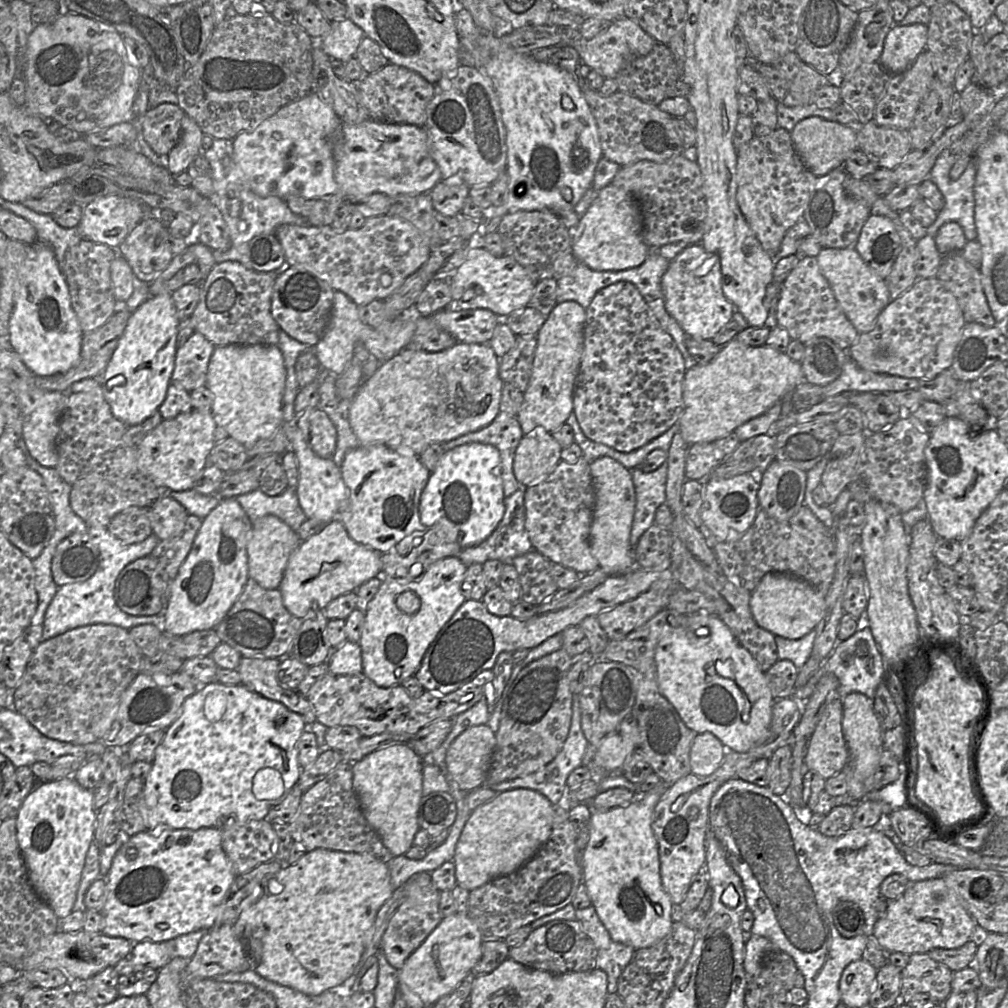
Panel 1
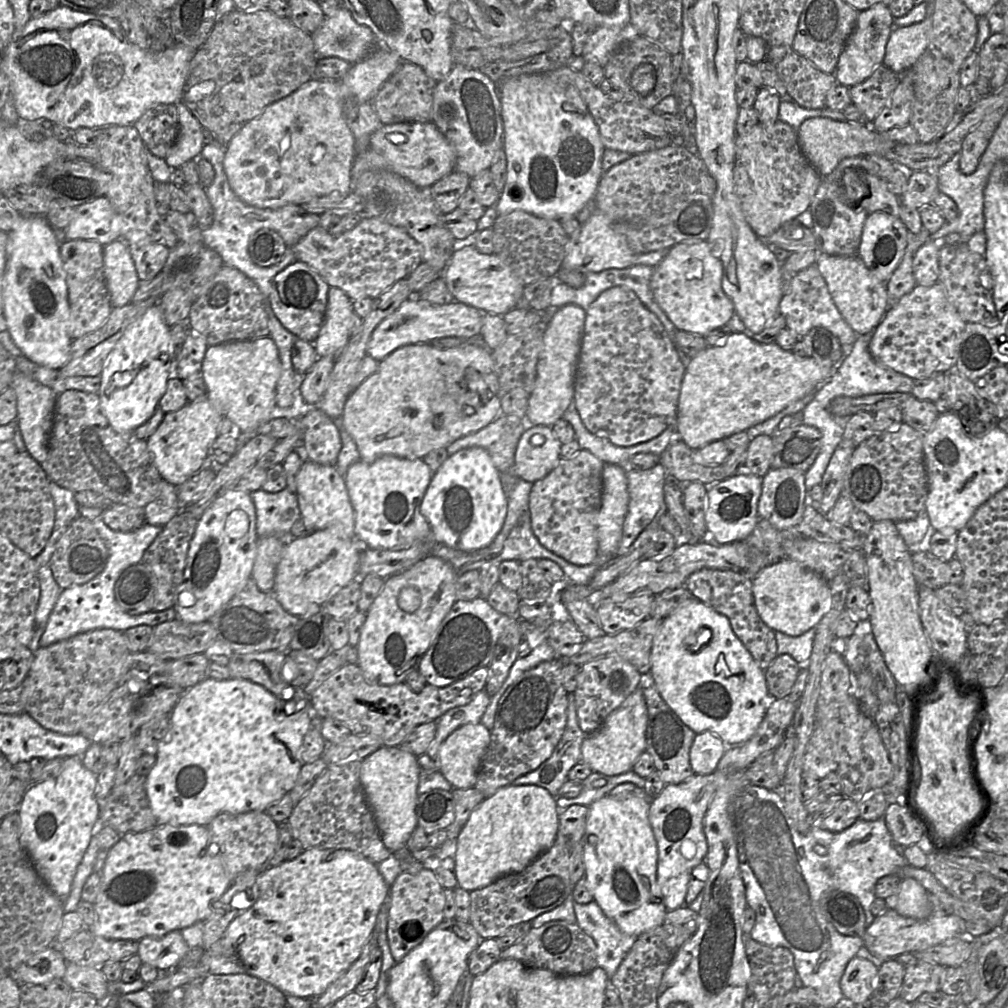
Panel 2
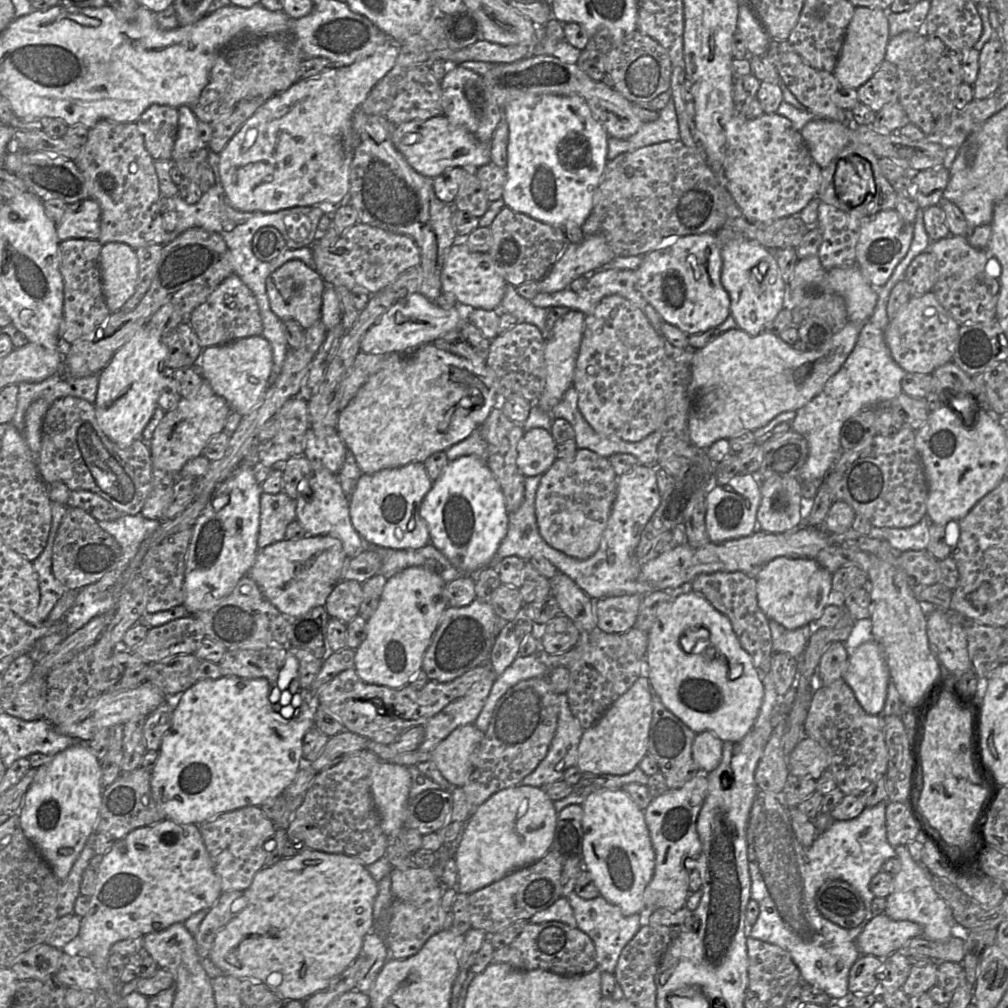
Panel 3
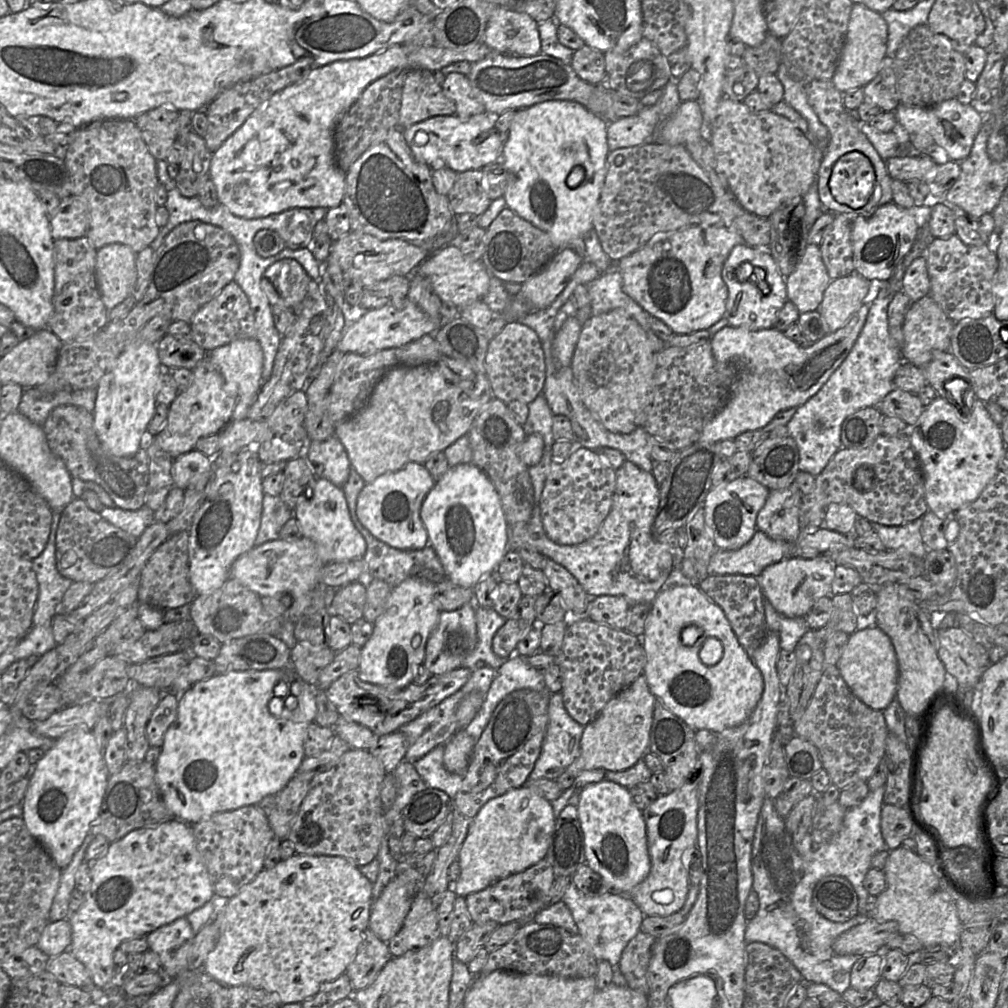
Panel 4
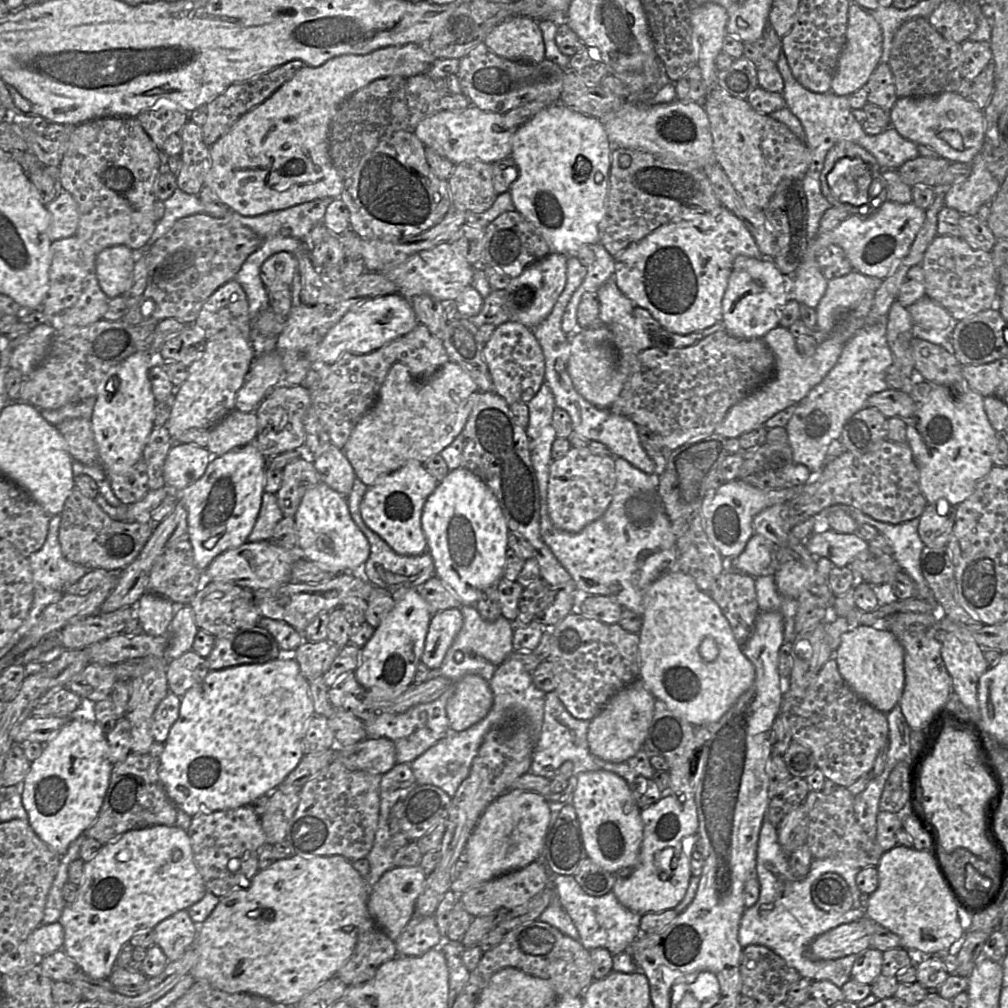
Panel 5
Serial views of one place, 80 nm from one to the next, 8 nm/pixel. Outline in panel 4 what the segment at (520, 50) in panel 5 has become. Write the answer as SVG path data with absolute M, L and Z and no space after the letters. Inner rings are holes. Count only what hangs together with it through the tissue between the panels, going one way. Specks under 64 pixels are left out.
M500 6L488 20L483 43L503 55L527 57L541 53L538 23L525 13Z

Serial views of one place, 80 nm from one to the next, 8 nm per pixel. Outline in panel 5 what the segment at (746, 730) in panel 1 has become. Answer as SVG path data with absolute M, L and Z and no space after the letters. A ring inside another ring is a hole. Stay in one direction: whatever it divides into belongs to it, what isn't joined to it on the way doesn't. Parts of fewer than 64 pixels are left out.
M676 569L668 571L658 579L656 579L647 589L645 597L645 608L642 615L642 627L639 632L639 666L640 666L640 678L643 680L647 689L657 699L665 703L667 708L674 713L679 714L685 720L687 720L693 726L701 726L709 723L717 722L737 701L737 699L748 690L754 682L756 671L753 663L743 653L742 645L736 640L729 621L724 616L719 605L713 600L712 597L703 590L701 590L696 584L695 580L683 571ZM706 637L712 637L719 649L717 658L714 661L705 661L700 653L700 644Z

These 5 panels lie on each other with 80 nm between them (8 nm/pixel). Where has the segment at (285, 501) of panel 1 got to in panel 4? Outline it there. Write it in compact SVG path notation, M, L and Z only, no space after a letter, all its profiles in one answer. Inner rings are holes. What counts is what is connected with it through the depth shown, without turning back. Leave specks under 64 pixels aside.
M264 494L261 521L255 539L255 546L279 539L282 526L293 516L294 511L284 503L279 495Z

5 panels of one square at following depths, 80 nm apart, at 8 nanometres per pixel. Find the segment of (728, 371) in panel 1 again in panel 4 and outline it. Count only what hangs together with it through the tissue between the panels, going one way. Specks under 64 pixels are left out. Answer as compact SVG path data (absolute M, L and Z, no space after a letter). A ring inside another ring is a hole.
M864 301L843 327L827 334L806 349L799 348L795 341L790 340L783 332L774 328L750 331L744 327L727 325L718 331L710 340L713 356L717 362L734 364L737 373L727 403L704 426L698 442L719 443L726 439L734 440L744 432L761 430L776 414L805 404L823 387L845 360L863 329L869 308L870 304Z

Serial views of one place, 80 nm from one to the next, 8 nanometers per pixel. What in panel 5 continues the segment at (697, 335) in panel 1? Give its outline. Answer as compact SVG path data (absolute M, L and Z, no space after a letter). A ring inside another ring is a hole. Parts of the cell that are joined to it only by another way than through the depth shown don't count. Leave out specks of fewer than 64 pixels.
M724 206L691 219L664 224L615 257L614 278L618 288L635 306L647 309L662 328L687 335L722 321L722 300L734 260L738 256L763 257L744 223Z

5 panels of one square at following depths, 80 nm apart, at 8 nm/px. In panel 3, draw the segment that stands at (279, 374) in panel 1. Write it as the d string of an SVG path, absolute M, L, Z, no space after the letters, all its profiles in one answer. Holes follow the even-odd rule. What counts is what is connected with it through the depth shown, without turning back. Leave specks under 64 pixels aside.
M252 336L204 348L196 368L214 393L222 397L231 411L241 416L249 414L264 399L273 367L272 348L262 336Z

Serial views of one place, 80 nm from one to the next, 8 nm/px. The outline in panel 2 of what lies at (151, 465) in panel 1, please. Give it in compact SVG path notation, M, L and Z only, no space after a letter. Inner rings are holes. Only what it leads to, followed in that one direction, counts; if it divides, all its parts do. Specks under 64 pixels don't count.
M208 399L189 403L178 411L165 414L160 426L146 441L152 463L161 478L177 487L199 472L209 448L219 436L222 419Z

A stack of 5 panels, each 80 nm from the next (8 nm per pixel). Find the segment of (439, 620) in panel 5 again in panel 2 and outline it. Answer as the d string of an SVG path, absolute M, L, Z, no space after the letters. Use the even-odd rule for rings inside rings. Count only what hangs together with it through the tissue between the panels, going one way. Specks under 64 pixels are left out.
M483 597L456 601L424 654L418 672L425 677L427 684L445 687L464 679L479 668L489 667L499 637L516 617L497 612Z

